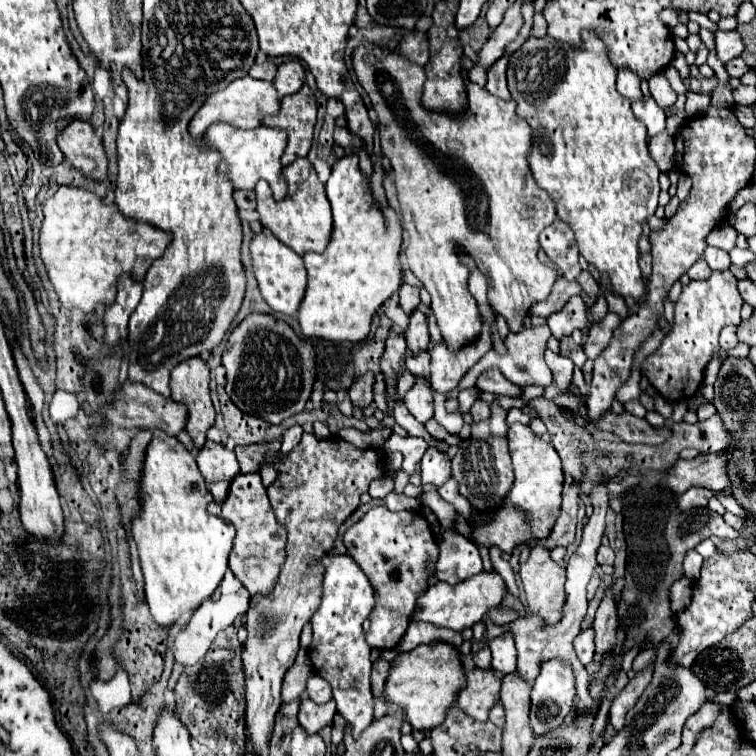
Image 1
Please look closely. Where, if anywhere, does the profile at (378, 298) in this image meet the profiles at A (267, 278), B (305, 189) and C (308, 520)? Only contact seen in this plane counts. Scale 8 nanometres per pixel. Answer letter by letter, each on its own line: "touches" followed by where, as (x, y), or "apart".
A: touches (305, 286)
B: touches (332, 225)
C: apart

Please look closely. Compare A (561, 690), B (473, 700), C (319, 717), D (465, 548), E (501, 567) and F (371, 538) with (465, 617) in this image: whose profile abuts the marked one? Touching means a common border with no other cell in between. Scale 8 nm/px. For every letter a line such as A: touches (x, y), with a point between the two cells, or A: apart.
A: apart
B: apart
C: apart
D: touches (460, 581)
E: touches (502, 579)
F: touches (420, 594)

